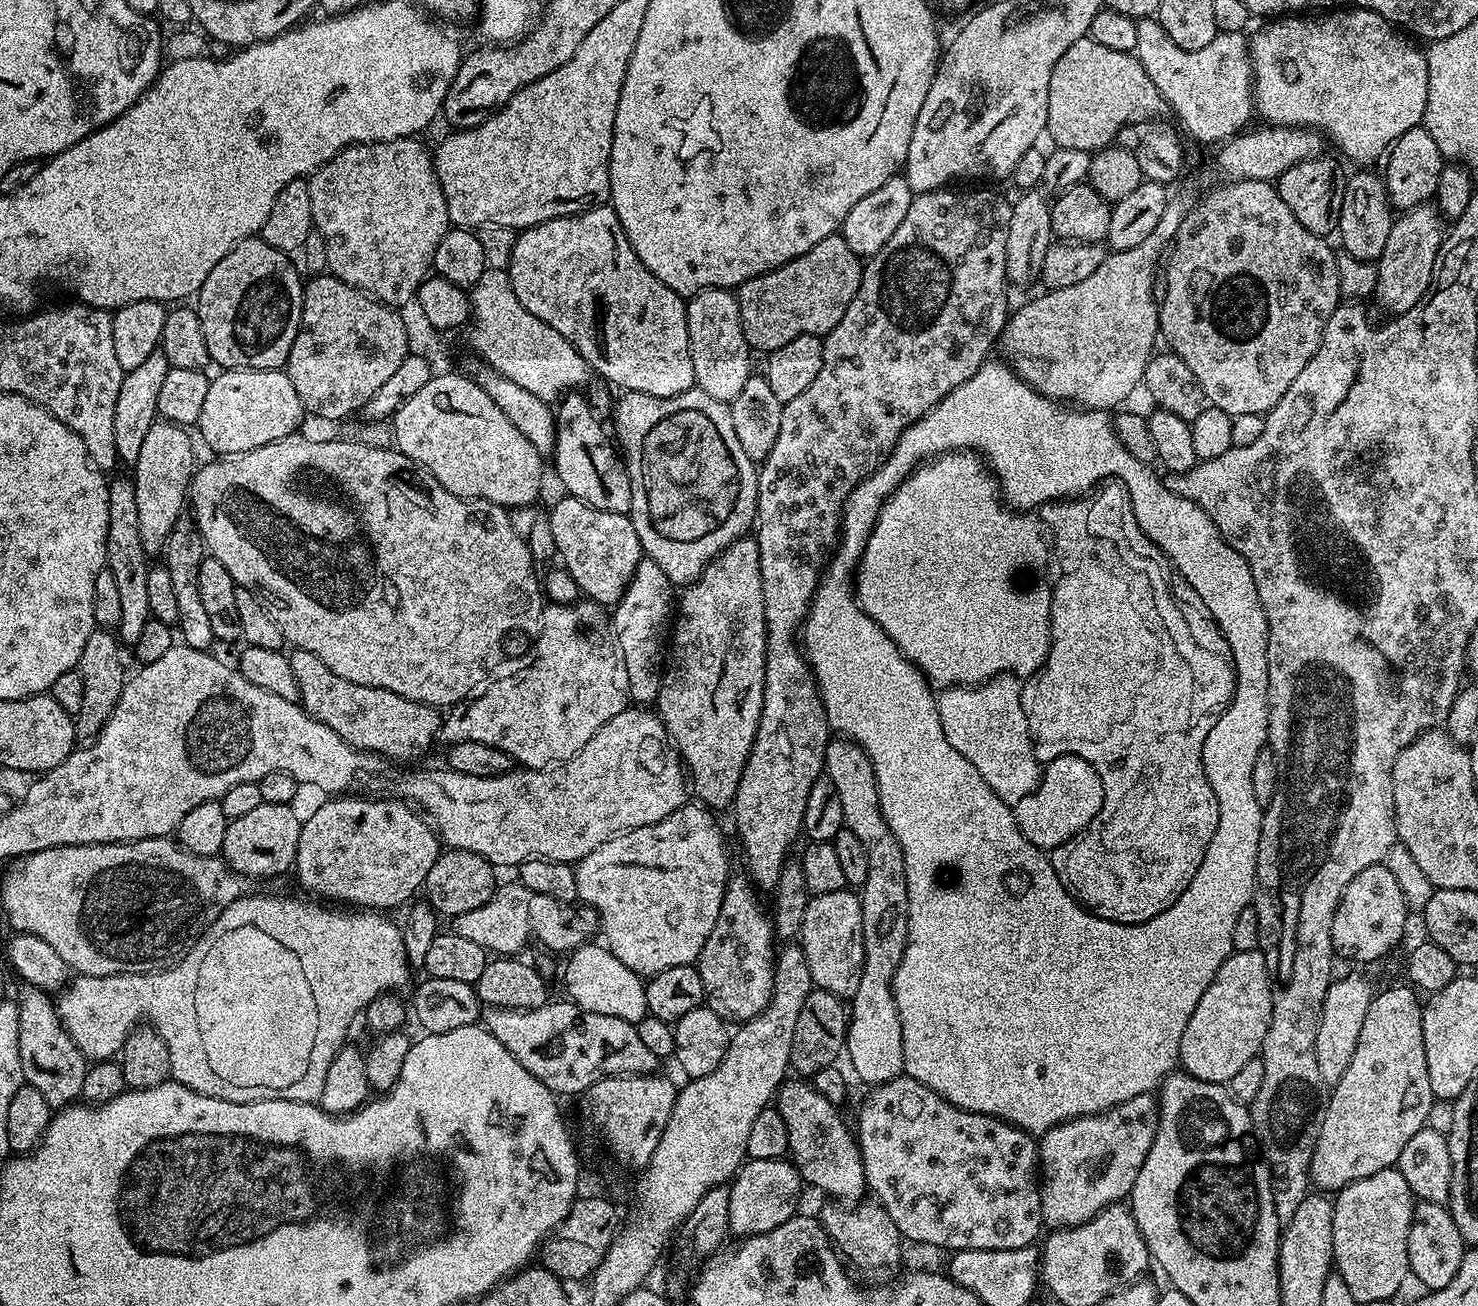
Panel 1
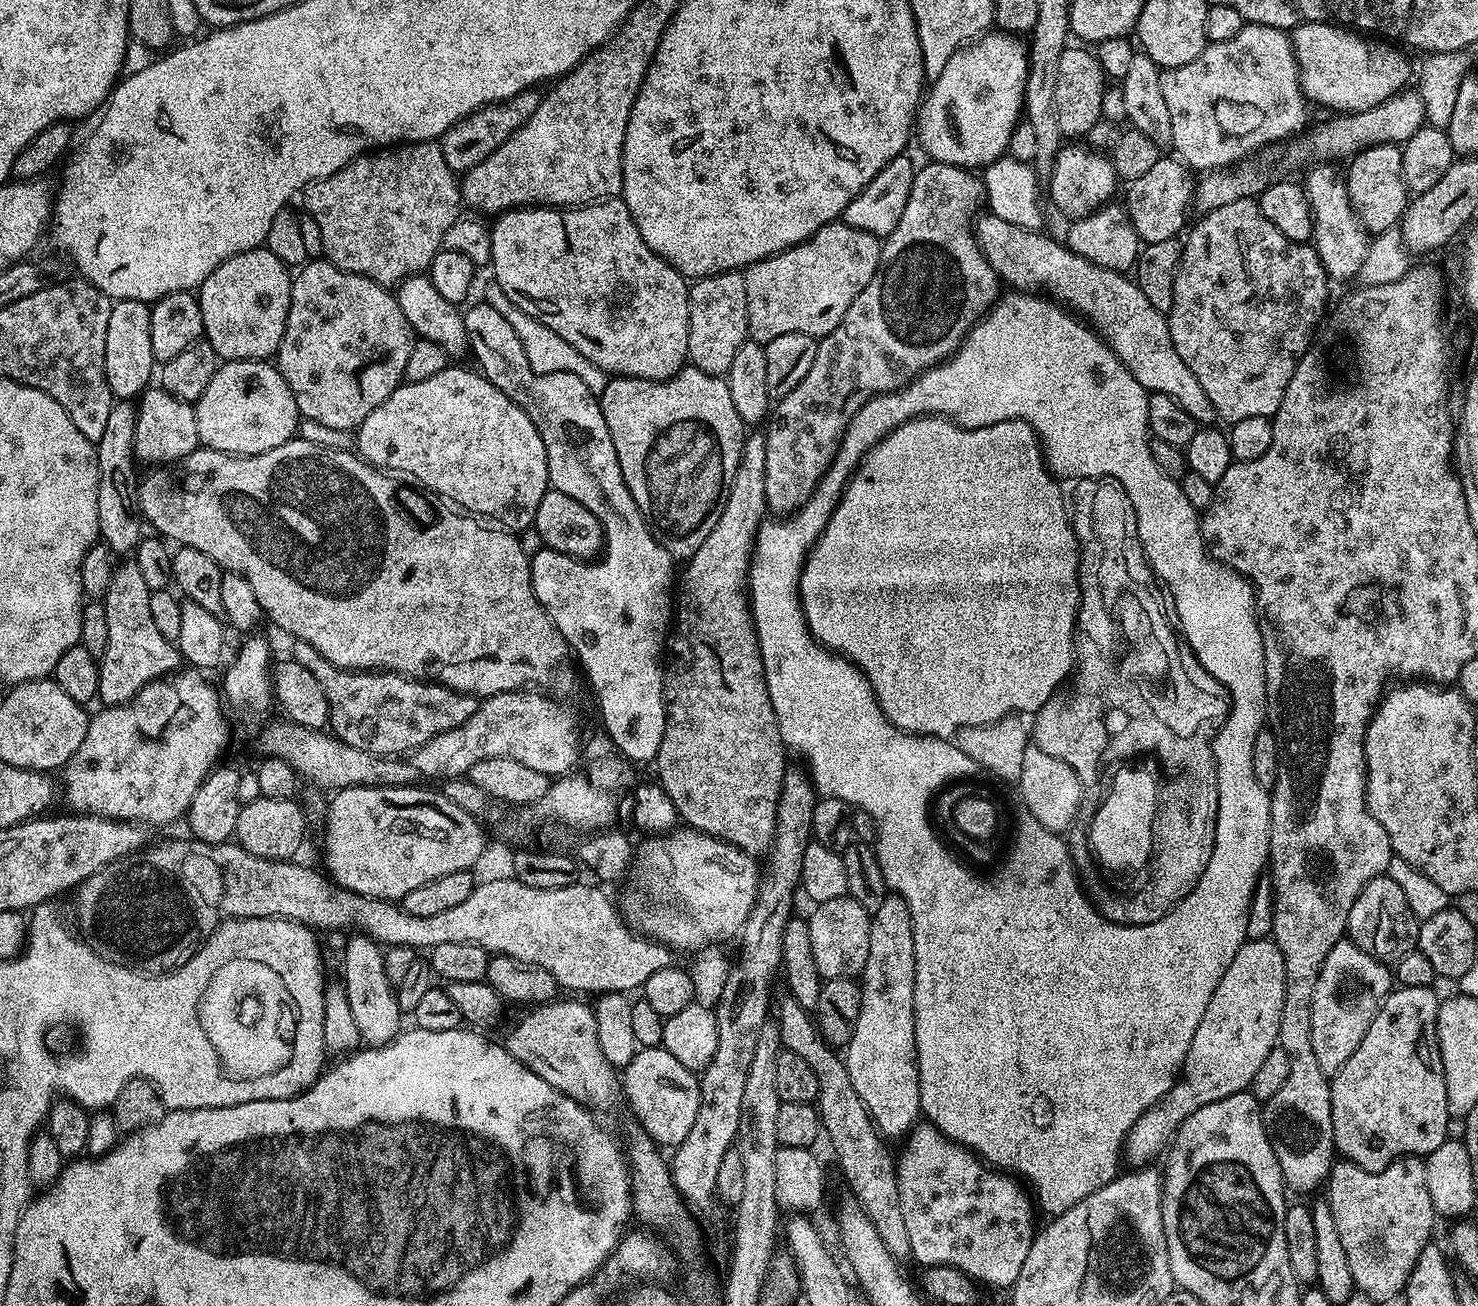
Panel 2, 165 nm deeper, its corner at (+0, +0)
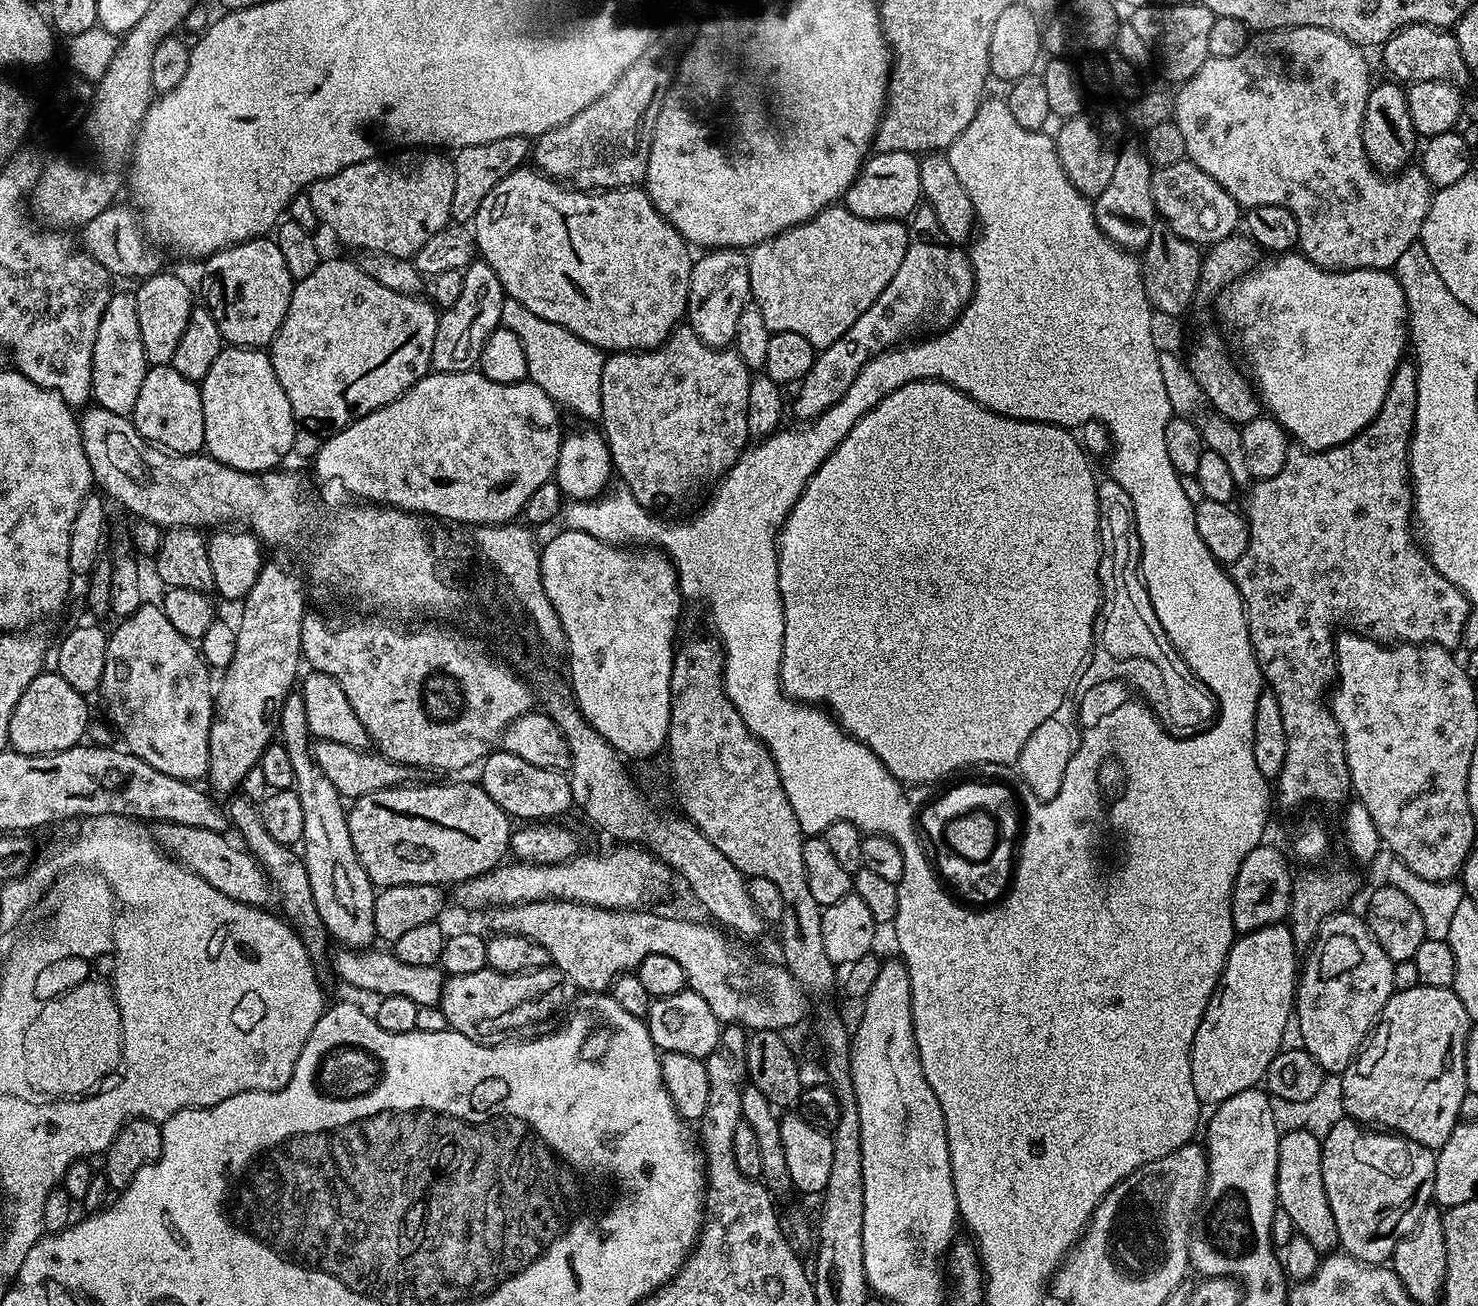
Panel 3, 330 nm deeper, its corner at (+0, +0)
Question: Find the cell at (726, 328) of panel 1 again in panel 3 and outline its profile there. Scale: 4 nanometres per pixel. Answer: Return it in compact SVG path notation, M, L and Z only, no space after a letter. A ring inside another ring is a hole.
M717 248L703 253L692 265L686 324L711 348L726 348L735 341L738 314L750 303L748 258L734 248Z

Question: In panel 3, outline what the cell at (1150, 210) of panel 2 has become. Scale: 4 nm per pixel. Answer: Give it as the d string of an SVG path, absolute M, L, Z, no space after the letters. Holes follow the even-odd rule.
M1185 158L1174 166L1156 168L1152 174L1152 197L1159 219L1182 238L1197 246L1211 246L1233 235L1242 224L1240 205L1197 164Z

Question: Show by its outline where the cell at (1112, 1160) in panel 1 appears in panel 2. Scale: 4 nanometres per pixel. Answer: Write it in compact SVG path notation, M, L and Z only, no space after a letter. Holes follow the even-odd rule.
M1271 938L1245 940L1226 974L1222 974L1222 982L1218 982L1218 990L1214 990L1214 998L1210 998L1210 1006L1206 1006L1198 1030L1194 1030L1194 1042L1190 1042L1184 1071L1176 1085L1152 1107L1142 1123L1128 1131L1122 1153L1125 1165L1132 1168L1151 1165L1155 1156L1165 1155L1176 1129L1194 1110L1251 1089L1254 1074L1258 1074L1266 1054L1277 1047L1280 1039L1285 994L1286 962L1282 962L1282 950L1278 950Z

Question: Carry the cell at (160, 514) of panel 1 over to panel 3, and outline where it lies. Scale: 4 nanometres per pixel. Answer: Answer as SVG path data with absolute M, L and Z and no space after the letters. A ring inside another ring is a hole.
M171 364L151 365L142 378L142 390L138 390L138 402L130 417L143 440L171 452L174 456L191 456L204 448L204 419L202 398L197 381L182 378Z

